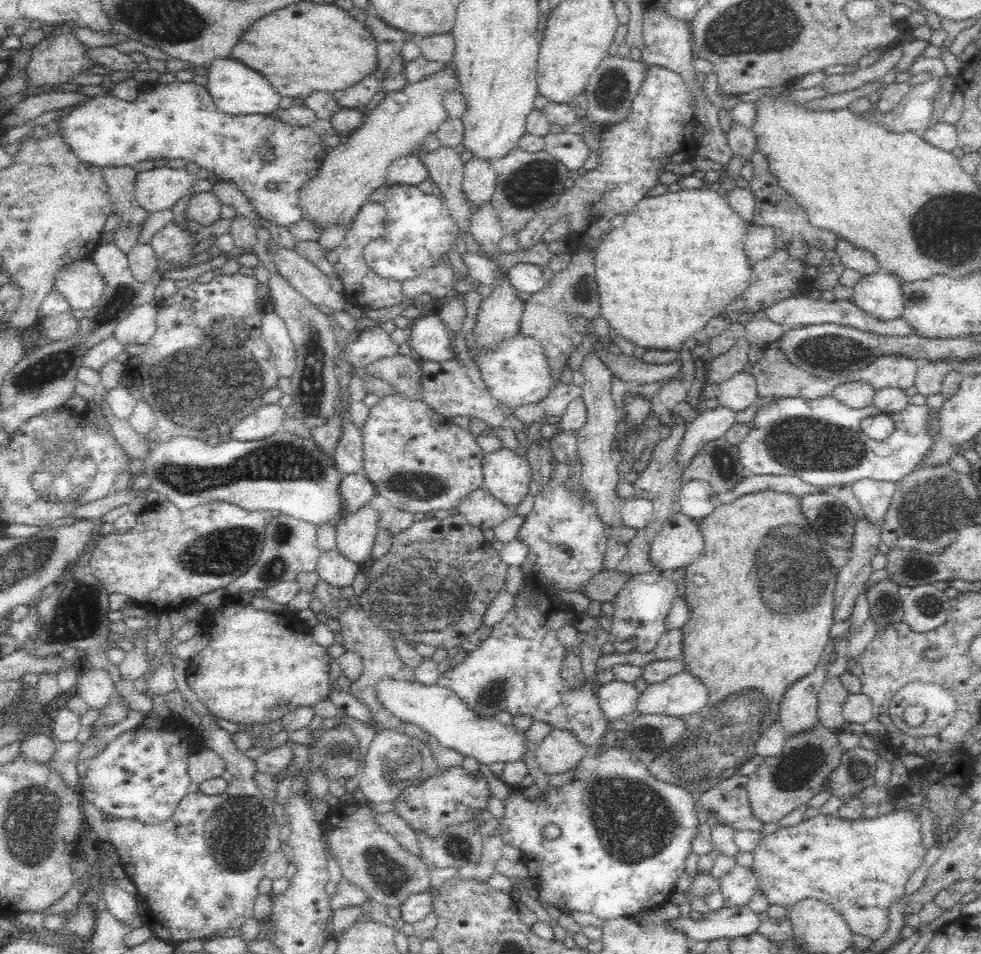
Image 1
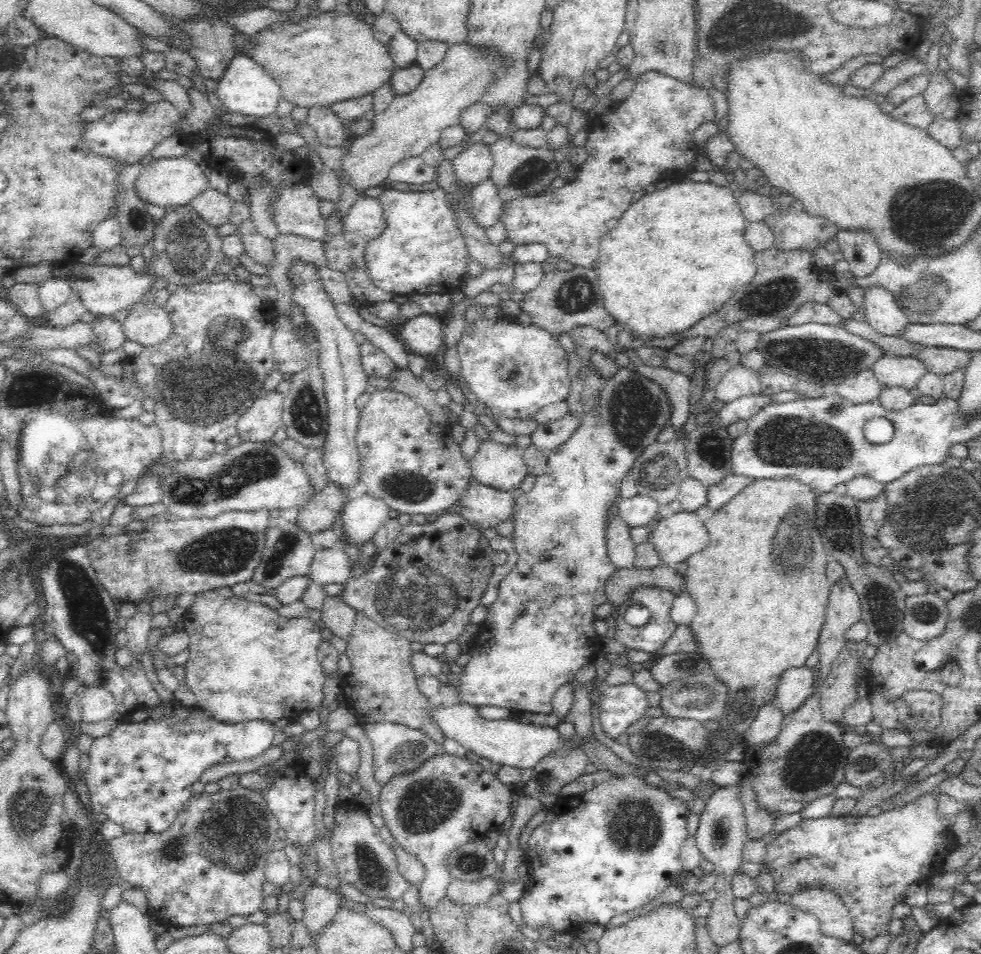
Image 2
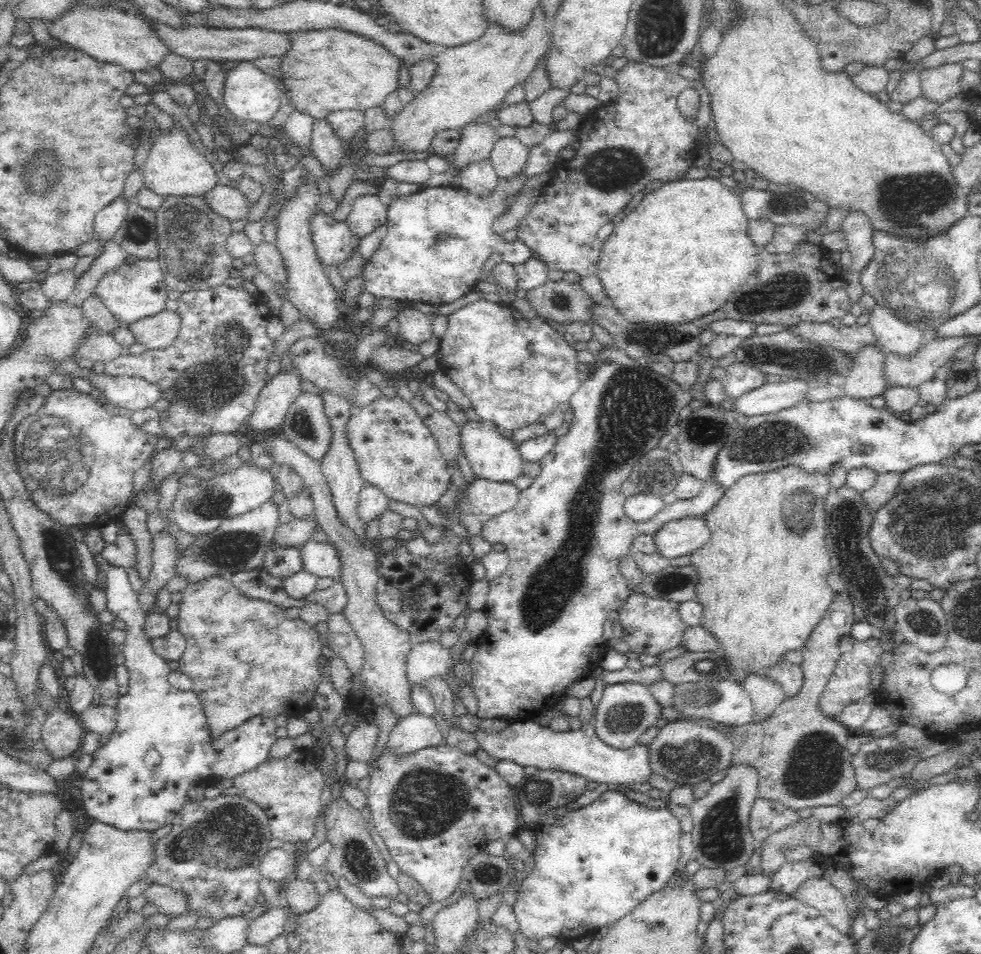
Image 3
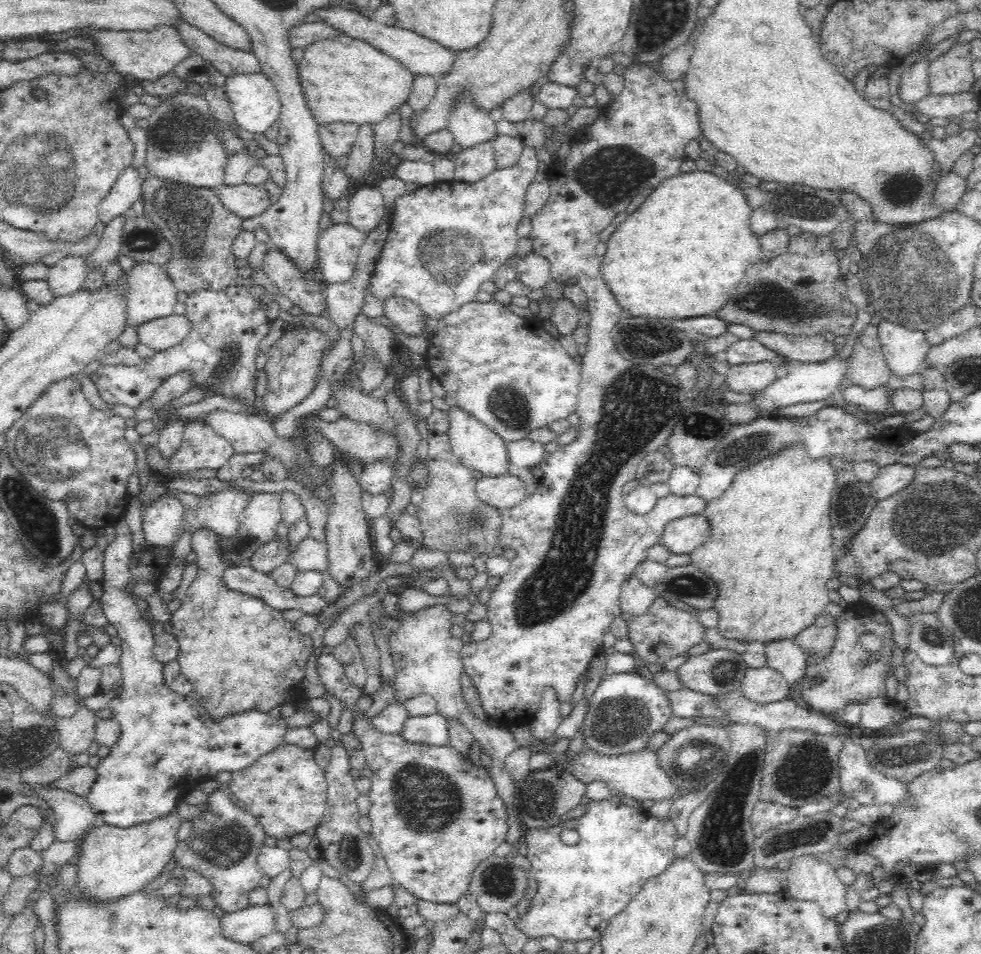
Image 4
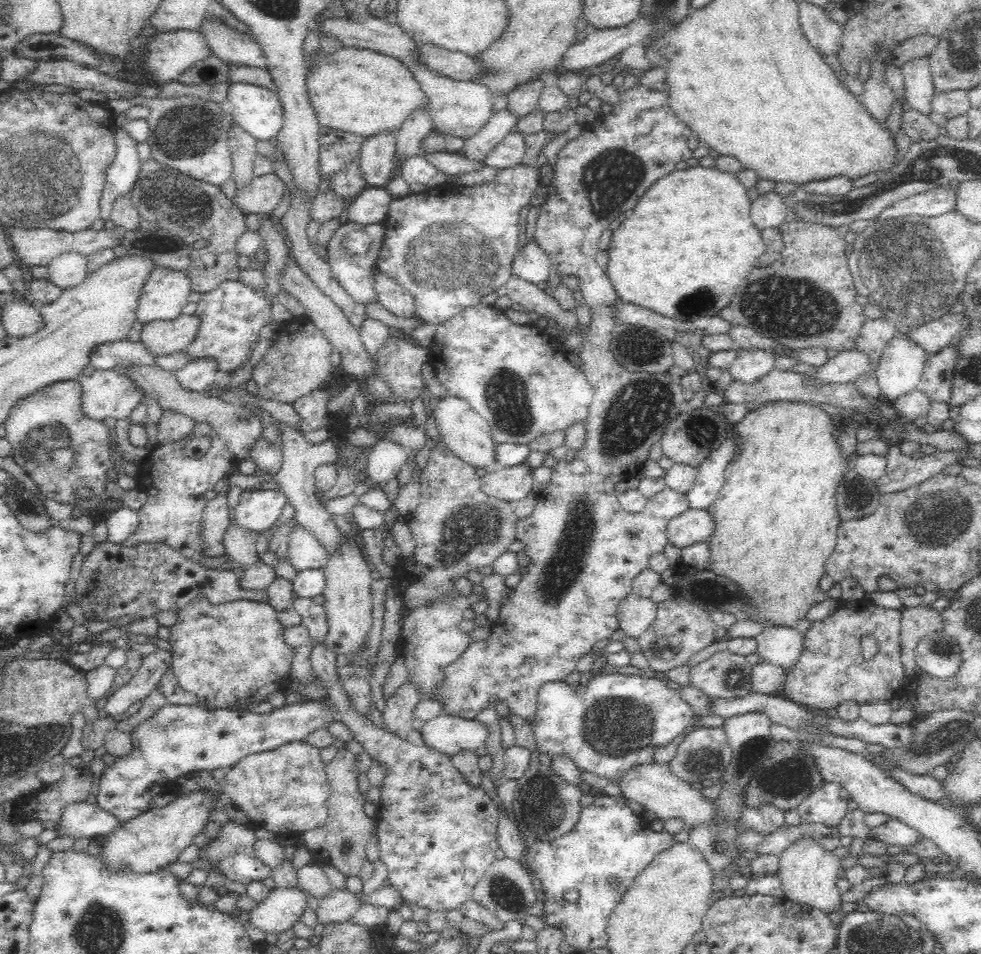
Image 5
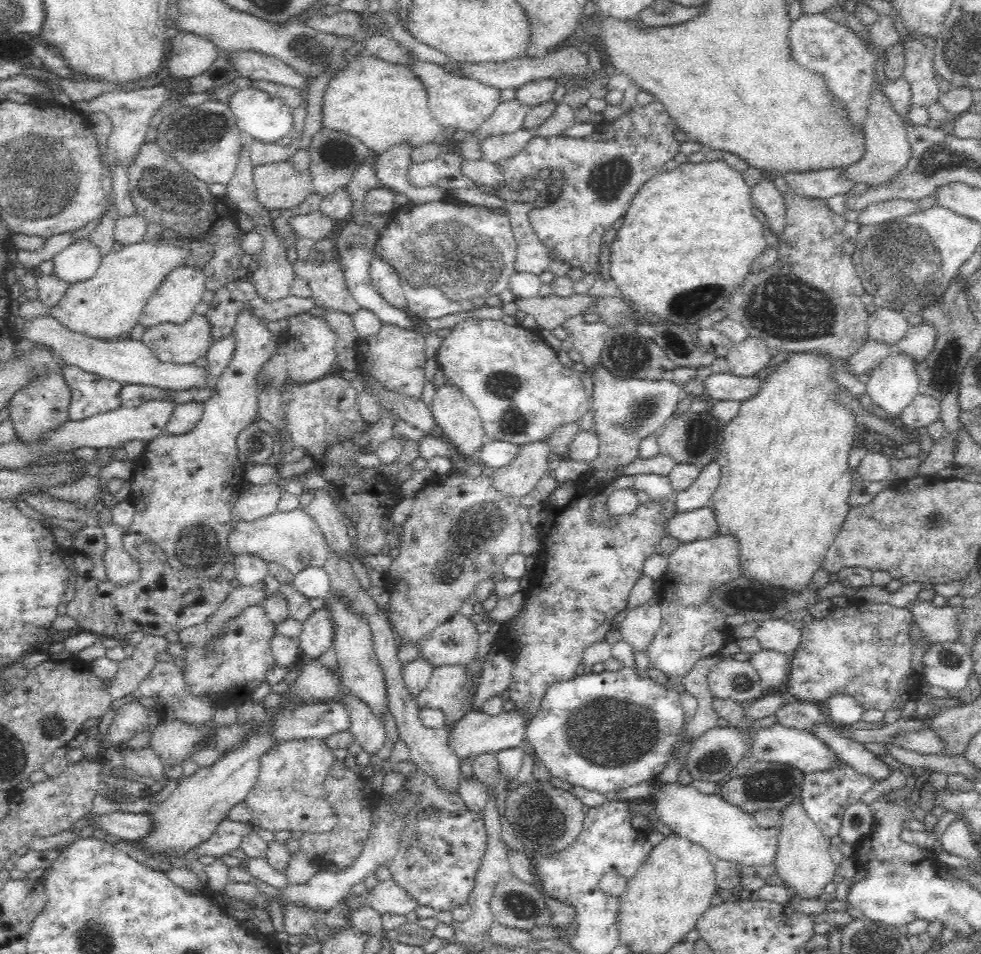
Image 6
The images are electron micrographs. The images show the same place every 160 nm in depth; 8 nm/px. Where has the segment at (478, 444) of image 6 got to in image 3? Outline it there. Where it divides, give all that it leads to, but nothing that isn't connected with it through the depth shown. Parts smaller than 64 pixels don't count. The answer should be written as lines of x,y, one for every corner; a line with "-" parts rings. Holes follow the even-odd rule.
467,421
460,430
460,449
470,463
477,478
492,482
512,482
522,474
523,459
516,448
516,443
504,438
492,425
482,421

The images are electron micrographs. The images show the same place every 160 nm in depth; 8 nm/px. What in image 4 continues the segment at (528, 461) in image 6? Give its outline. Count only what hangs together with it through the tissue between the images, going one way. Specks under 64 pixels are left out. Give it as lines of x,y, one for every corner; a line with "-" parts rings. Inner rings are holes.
509,472
477,479
475,493
482,502
498,510
513,508
527,497
524,481

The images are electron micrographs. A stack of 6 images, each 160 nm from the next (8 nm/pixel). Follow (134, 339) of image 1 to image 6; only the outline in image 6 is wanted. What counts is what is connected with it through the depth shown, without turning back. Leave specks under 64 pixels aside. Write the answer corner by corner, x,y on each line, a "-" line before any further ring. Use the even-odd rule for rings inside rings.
194,313
179,325
167,322
147,327
141,341
160,362
181,365
205,358
213,336
208,318

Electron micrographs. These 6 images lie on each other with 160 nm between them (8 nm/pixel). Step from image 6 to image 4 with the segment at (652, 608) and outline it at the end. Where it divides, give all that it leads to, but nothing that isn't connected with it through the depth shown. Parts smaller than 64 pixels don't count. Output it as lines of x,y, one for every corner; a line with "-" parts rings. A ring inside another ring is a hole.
633,574
624,582
620,593
620,616
627,622
645,615
656,597
653,589
644,586

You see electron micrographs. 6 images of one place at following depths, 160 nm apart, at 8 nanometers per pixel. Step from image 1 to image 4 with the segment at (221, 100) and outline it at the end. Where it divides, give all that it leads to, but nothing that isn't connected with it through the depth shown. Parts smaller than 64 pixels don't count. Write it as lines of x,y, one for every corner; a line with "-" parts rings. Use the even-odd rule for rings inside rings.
264,73
229,76
224,89
240,128
252,134
263,134
277,124
281,102

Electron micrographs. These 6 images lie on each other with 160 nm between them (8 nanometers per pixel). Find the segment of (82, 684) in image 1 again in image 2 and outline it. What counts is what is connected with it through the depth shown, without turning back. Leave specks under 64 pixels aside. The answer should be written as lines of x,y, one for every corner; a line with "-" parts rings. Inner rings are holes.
87,685
81,700
80,722
97,723
107,720
117,712
116,705
106,689

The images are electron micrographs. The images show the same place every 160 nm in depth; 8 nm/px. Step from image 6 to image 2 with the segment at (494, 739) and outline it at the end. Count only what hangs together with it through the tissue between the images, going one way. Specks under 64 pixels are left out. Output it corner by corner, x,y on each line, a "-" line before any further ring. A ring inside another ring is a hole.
360,722
373,746
373,777
379,784
388,782
394,774
416,770
431,756
439,752
440,745
423,730
416,730
403,724
391,722

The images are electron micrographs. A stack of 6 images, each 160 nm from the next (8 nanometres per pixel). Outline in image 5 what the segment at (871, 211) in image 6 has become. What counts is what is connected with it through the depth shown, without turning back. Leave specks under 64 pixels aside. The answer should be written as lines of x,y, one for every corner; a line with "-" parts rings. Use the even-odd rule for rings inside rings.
946,185
934,190
915,194
914,196
904,198
894,202
892,206
884,208
877,218
882,221
890,219
899,220
907,216
933,217
940,216
949,210
954,209
954,200
956,200
956,190
950,190

